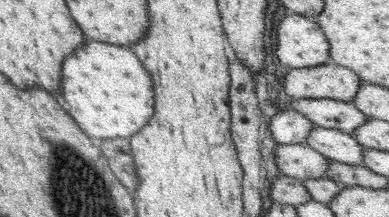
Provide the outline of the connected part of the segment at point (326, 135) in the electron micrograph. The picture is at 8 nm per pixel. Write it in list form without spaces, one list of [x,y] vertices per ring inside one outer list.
[[[315,126],[309,132],[305,143],[322,153],[329,160],[361,166],[365,147],[351,133],[338,129]]]

